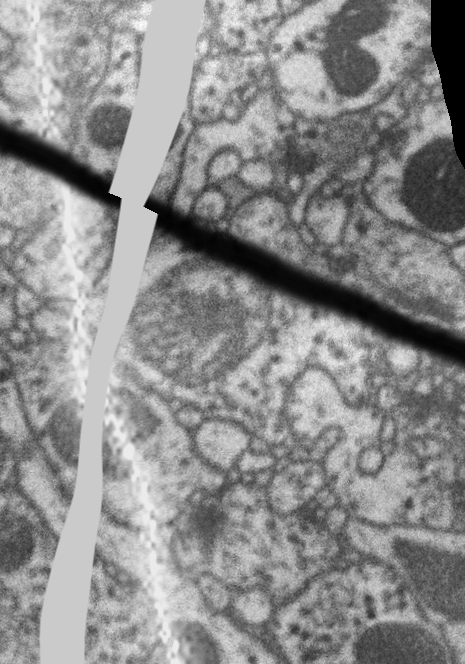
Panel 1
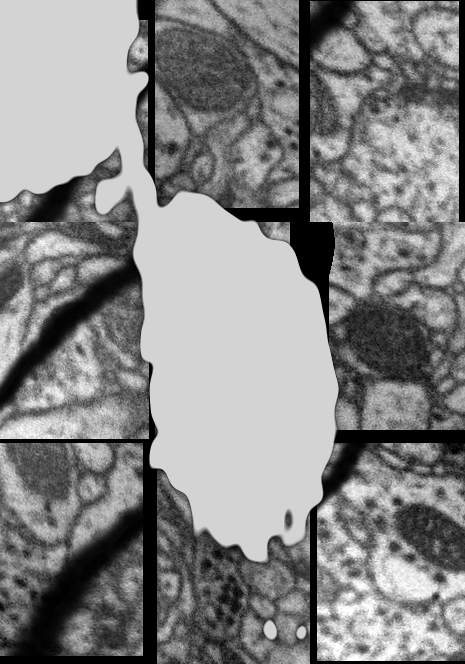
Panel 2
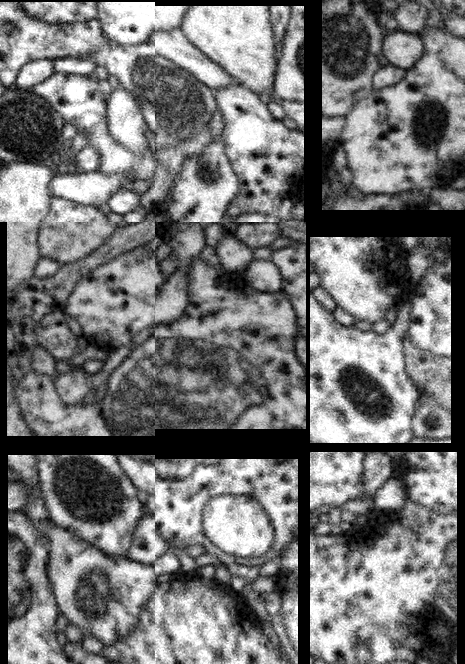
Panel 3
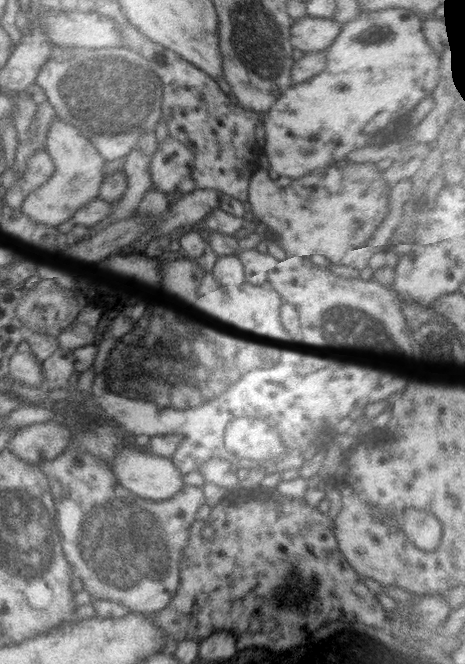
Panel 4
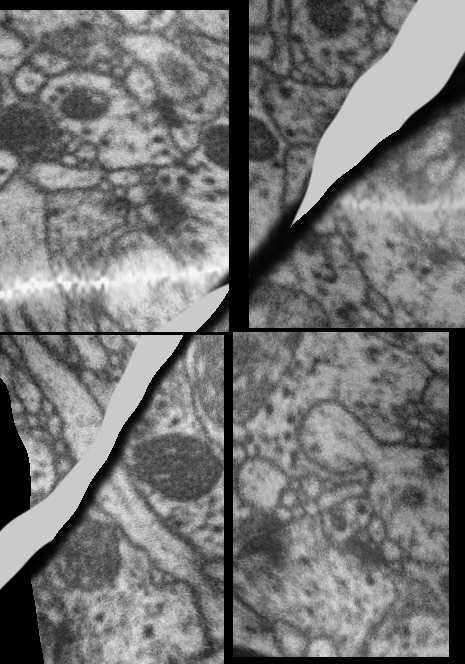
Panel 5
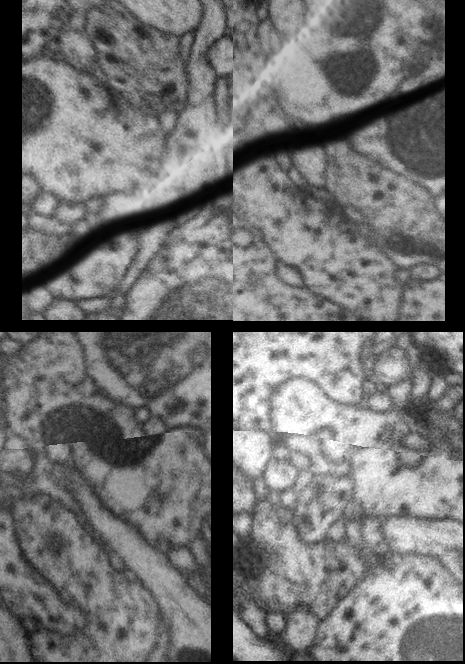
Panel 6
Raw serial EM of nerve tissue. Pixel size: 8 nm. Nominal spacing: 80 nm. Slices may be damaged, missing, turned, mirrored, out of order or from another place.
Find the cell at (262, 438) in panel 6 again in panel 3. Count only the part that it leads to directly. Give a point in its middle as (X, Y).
(154, 540)

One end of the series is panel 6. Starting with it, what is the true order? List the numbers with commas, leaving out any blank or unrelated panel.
6, 1, 5, 3, 2, 4

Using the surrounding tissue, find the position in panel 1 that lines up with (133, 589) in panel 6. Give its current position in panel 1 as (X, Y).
(127, 590)

